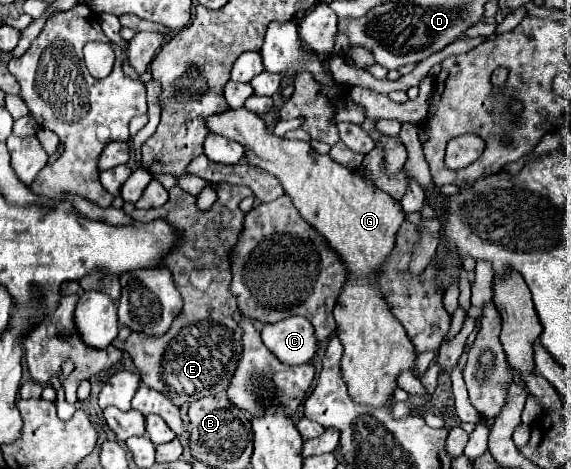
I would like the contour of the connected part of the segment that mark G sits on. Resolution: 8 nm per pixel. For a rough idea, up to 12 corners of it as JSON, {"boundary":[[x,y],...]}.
{"boundary":[[245,107],[205,127],[279,179],[349,275],[333,309],[355,401],[417,355],[377,287],[405,213]]}

